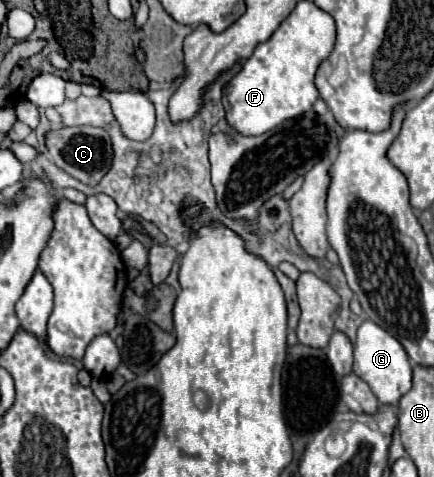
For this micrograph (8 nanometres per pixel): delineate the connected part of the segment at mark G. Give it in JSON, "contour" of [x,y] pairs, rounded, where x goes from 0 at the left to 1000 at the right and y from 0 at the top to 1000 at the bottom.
{"contour":[[[836,673],[827,681],[813,744],[813,782],[855,811],[878,849],[915,849],[915,841],[947,816],[947,761],[929,723],[859,673]]]}

